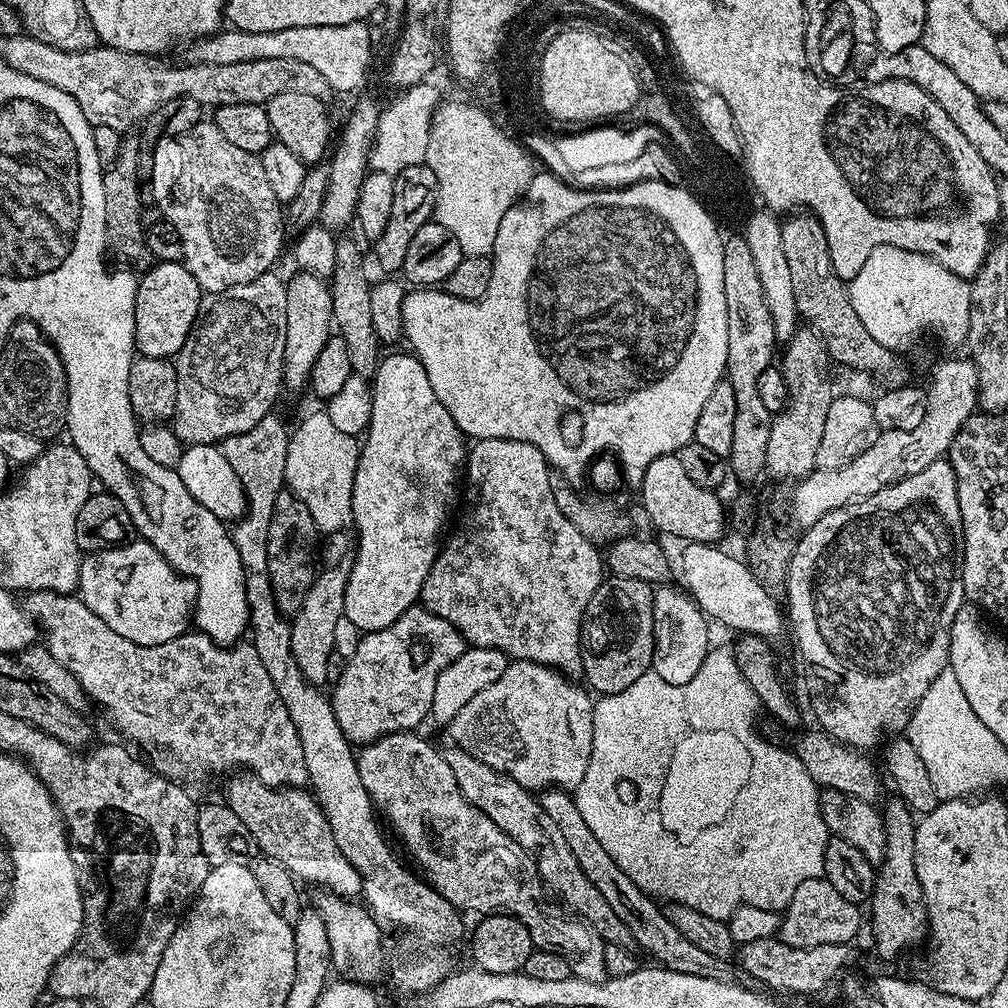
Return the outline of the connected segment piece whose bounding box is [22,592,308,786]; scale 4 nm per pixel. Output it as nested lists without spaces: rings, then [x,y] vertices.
[[[28,592],[22,600],[22,607],[29,617],[38,625],[39,631],[48,635],[46,647],[51,656],[66,670],[74,674],[74,678],[80,683],[80,689],[84,691],[85,697],[96,704],[104,707],[106,715],[112,719],[112,724],[125,736],[125,741],[133,740],[141,744],[146,751],[152,755],[150,767],[153,772],[167,777],[175,782],[186,782],[184,780],[204,780],[215,772],[224,772],[227,768],[232,770],[247,770],[251,775],[258,777],[263,784],[273,786],[304,786],[308,784],[306,774],[306,762],[302,758],[302,746],[298,738],[298,730],[294,730],[294,722],[290,722],[290,714],[286,706],[282,706],[282,698],[278,698],[278,690],[274,690],[274,682],[270,682],[270,674],[266,674],[266,666],[262,666],[262,658],[253,650],[251,643],[240,642],[235,646],[221,646],[216,644],[210,637],[199,630],[189,630],[183,636],[174,638],[170,642],[162,642],[158,646],[138,646],[130,642],[130,638],[122,638],[122,634],[114,634],[94,610],[90,610],[80,599],[79,595],[67,592]]]

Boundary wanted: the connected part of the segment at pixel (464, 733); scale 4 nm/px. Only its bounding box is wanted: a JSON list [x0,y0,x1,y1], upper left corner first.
[446,660,594,790]

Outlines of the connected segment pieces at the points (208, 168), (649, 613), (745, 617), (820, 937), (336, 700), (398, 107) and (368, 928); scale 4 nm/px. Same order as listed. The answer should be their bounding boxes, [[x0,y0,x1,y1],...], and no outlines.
[[151,122,286,294],[580,574,656,696],[678,542,786,638],[778,880,860,948],[330,604,466,746],[371,82,442,174],[314,891,384,985]]

